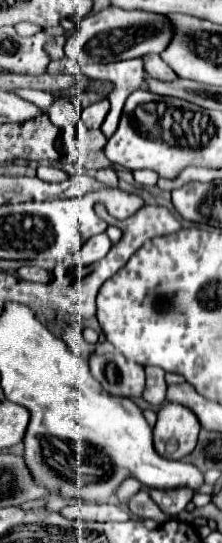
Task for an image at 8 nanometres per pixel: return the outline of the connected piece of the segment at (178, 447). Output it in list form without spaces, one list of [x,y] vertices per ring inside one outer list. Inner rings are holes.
[[[166,401],[154,425],[156,451],[166,459],[182,459],[192,453],[200,433],[198,417],[180,403]]]

